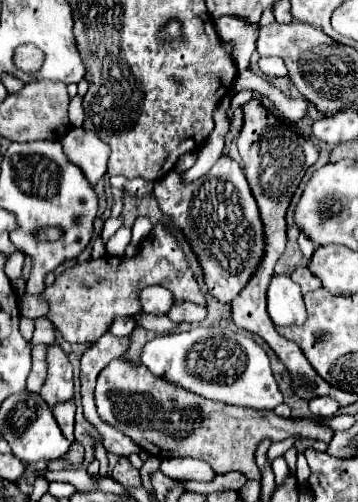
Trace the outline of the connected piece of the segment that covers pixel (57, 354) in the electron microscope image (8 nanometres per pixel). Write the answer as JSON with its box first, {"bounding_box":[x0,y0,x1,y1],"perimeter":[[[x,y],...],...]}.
{"bounding_box":[39,343,73,407],"perimeter":[[[59,343],[47,345],[47,379],[39,395],[53,407],[57,401],[73,399],[73,373],[71,363]]]}

